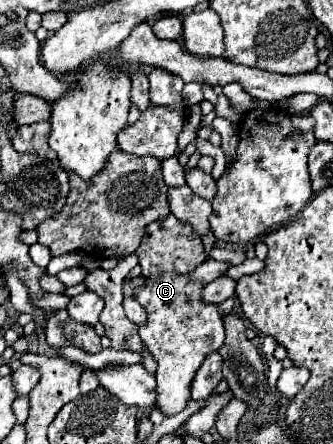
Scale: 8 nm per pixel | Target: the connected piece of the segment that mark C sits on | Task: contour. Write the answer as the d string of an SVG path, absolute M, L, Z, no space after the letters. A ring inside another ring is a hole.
M175 215L149 223L135 253L143 269L141 277L145 277L145 285L137 287L133 297L147 311L147 321L139 327L139 337L157 361L157 407L173 415L191 399L189 385L205 355L221 347L225 339L223 319L217 305L203 301L201 291L205 283L187 277L207 259L203 241L189 223L181 223Z

